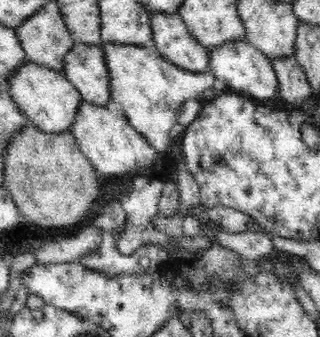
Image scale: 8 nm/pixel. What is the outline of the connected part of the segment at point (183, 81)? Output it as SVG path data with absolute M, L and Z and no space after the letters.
M101 41L104 61L110 78L110 99L122 105L129 124L142 134L160 153L170 147L170 129L178 125L178 111L188 99L205 100L204 91L214 87L212 70L194 73L178 67L162 57L155 45L138 47L132 44Z

